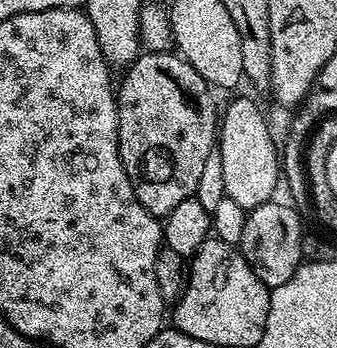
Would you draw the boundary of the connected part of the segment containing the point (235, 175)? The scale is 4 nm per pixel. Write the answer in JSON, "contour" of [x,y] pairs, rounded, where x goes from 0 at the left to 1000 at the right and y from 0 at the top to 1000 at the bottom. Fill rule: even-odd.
{"contour":[[[709,279],[677,296],[665,325],[659,316],[656,345],[644,359],[644,437],[656,445],[656,503],[668,503],[671,566],[691,572],[694,583],[709,583],[721,601],[742,606],[819,563],[816,540],[834,532],[834,440],[822,417],[816,428],[804,371],[763,293]]]}

